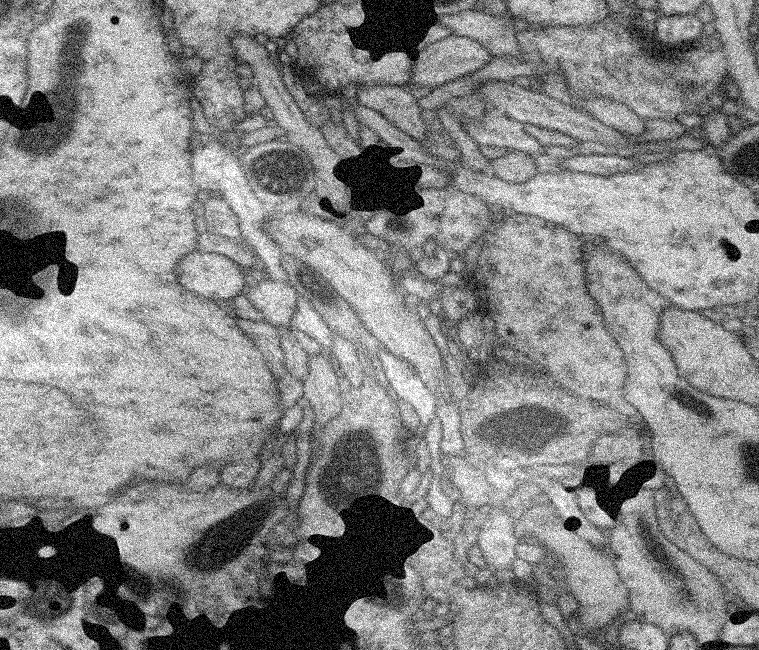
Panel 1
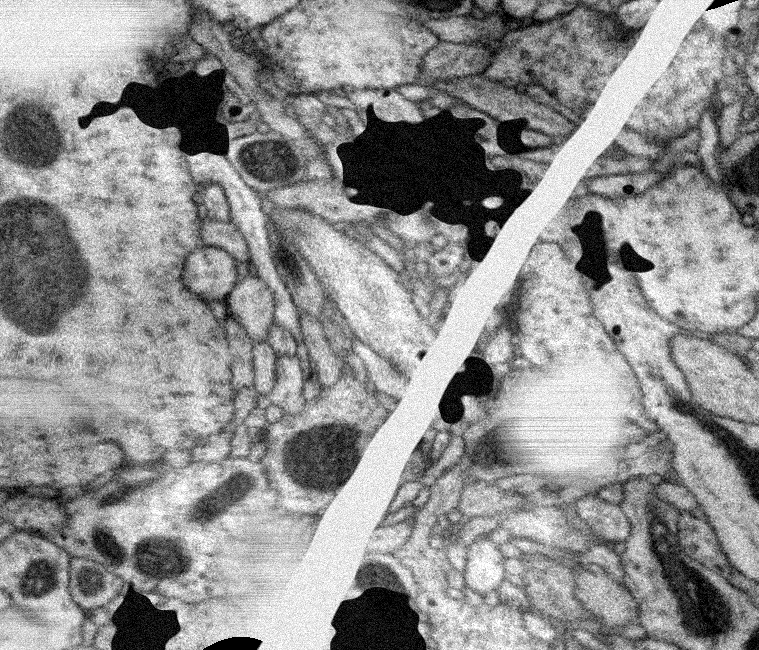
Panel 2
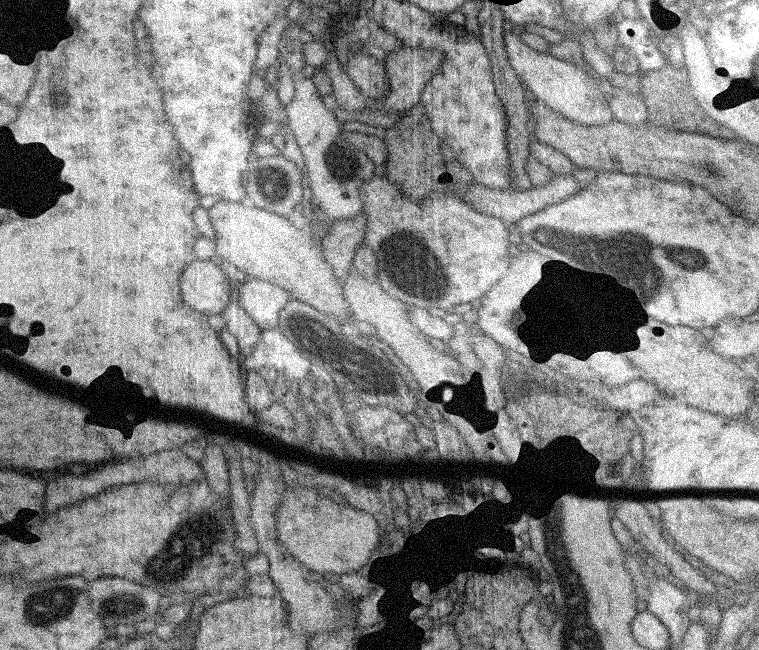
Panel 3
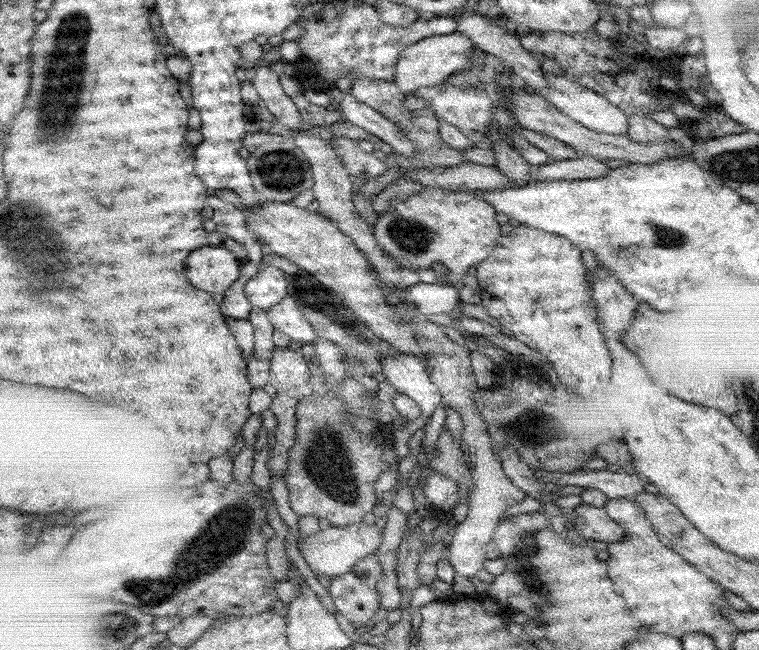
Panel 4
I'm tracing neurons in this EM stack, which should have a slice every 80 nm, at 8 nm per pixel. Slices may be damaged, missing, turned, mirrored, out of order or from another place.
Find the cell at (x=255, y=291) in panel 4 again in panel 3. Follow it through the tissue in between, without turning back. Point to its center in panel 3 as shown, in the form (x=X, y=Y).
(x=263, y=301)

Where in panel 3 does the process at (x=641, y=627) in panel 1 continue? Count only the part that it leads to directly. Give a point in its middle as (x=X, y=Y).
(x=647, y=629)

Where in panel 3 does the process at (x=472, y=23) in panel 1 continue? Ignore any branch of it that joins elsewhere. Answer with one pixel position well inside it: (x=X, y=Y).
(x=571, y=90)

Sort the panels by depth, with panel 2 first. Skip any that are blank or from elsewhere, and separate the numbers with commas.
2, 1, 4, 3

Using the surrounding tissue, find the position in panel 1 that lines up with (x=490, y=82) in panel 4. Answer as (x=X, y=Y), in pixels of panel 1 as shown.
(x=497, y=84)

